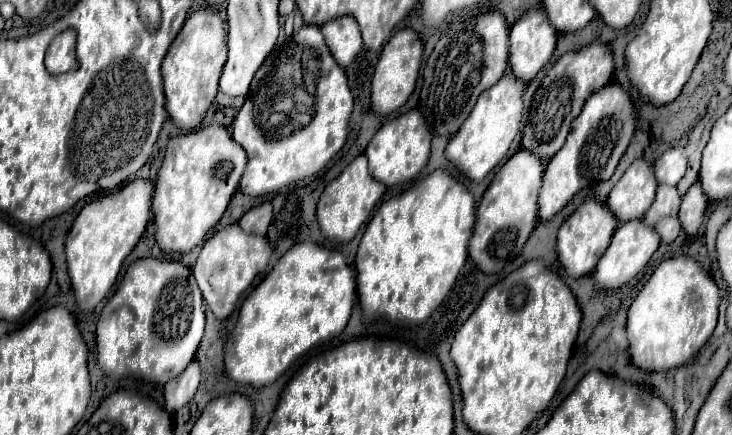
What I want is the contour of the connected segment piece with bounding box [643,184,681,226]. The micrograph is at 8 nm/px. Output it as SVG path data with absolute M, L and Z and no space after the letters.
M659 184L657 198L655 198L655 202L651 204L651 208L643 216L645 218L645 224L655 226L661 216L677 216L679 202L681 202L681 196L679 196L679 192L677 192L675 186Z

